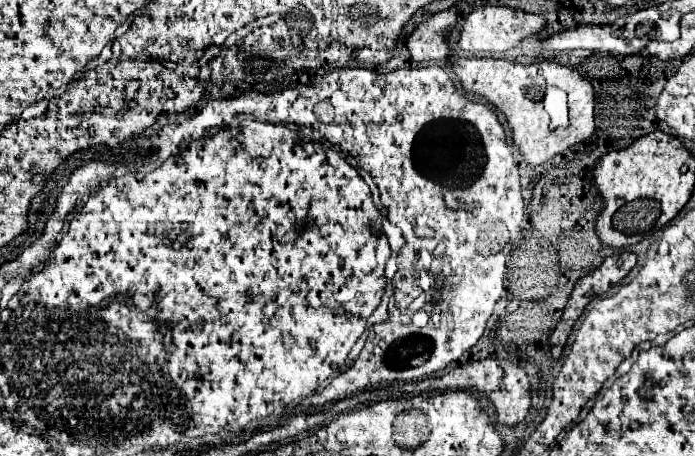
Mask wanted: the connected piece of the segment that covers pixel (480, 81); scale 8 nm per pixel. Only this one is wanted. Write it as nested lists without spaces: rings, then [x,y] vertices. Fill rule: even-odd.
[[[459,58],[451,64],[451,70],[461,80],[461,86],[477,86],[477,94],[487,98],[497,110],[505,114],[505,120],[513,132],[513,144],[519,148],[523,160],[531,166],[539,166],[553,156],[561,154],[569,146],[577,142],[585,142],[595,132],[593,110],[595,110],[595,90],[591,82],[561,64],[555,62],[537,62],[537,64],[517,64],[509,60],[495,60],[495,58]],[[553,84],[571,96],[571,134],[557,134],[547,118],[543,108],[543,100],[533,96],[533,90],[543,92],[547,86]]]

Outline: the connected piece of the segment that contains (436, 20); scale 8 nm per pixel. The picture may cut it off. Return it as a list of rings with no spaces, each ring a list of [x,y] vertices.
[[[441,10],[429,18],[429,22],[419,24],[407,36],[407,48],[415,62],[429,62],[429,60],[447,60],[448,45],[443,38],[445,28],[457,22],[457,10]]]

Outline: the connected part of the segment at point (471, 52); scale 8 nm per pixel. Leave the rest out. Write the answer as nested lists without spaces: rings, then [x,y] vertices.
[[[481,6],[475,8],[463,22],[463,28],[457,38],[457,46],[467,54],[467,56],[477,56],[477,54],[501,54],[515,46],[521,38],[535,34],[545,26],[545,20],[535,14],[527,14],[523,10],[507,8],[507,6]]]

